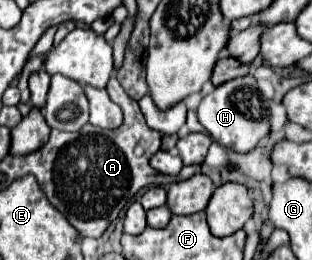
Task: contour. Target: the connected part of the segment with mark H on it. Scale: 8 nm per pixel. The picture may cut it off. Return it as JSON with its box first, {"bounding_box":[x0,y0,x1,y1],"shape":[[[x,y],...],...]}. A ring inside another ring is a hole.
{"bounding_box":[198,76,270,152],"shape":[[[254,76],[234,78],[226,84],[220,84],[214,92],[202,98],[198,106],[198,120],[206,128],[206,132],[224,148],[232,152],[252,152],[260,140],[264,140],[270,132],[270,110],[262,100],[262,94],[254,86]]]}

